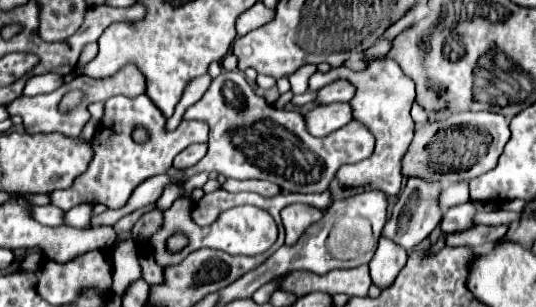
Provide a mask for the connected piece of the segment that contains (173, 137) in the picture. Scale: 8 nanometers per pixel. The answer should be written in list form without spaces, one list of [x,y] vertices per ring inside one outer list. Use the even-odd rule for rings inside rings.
[[[147,95],[139,97],[111,97],[105,101],[105,117],[101,119],[91,143],[95,147],[95,157],[89,165],[89,169],[75,181],[71,189],[61,189],[51,193],[53,205],[57,205],[63,211],[69,211],[71,207],[79,203],[103,203],[109,209],[121,209],[133,189],[141,185],[145,179],[153,175],[165,173],[175,155],[181,153],[185,147],[193,143],[207,143],[209,139],[209,125],[205,121],[181,121],[175,131],[165,131],[165,117],[163,113],[151,103]],[[141,127],[149,133],[149,139],[143,143],[137,143],[131,135],[133,131]]]

